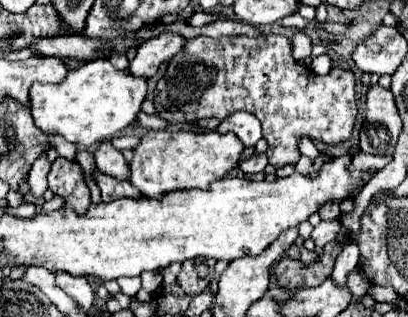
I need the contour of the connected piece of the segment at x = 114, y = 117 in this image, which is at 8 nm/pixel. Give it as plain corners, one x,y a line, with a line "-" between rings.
96,59
72,69
58,85
34,83
30,89
30,111
38,129
48,135
62,135
80,147
96,141
110,141
122,129
132,125
146,99
148,81
130,75
130,69
114,69
108,59

